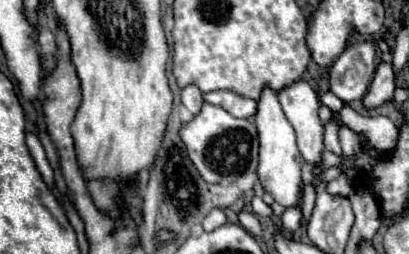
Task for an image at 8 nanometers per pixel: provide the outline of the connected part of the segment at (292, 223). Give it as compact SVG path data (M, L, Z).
M295 206L295 208L287 208L283 218L281 218L281 224L285 230L289 232L295 232L299 226L301 226L301 206Z

